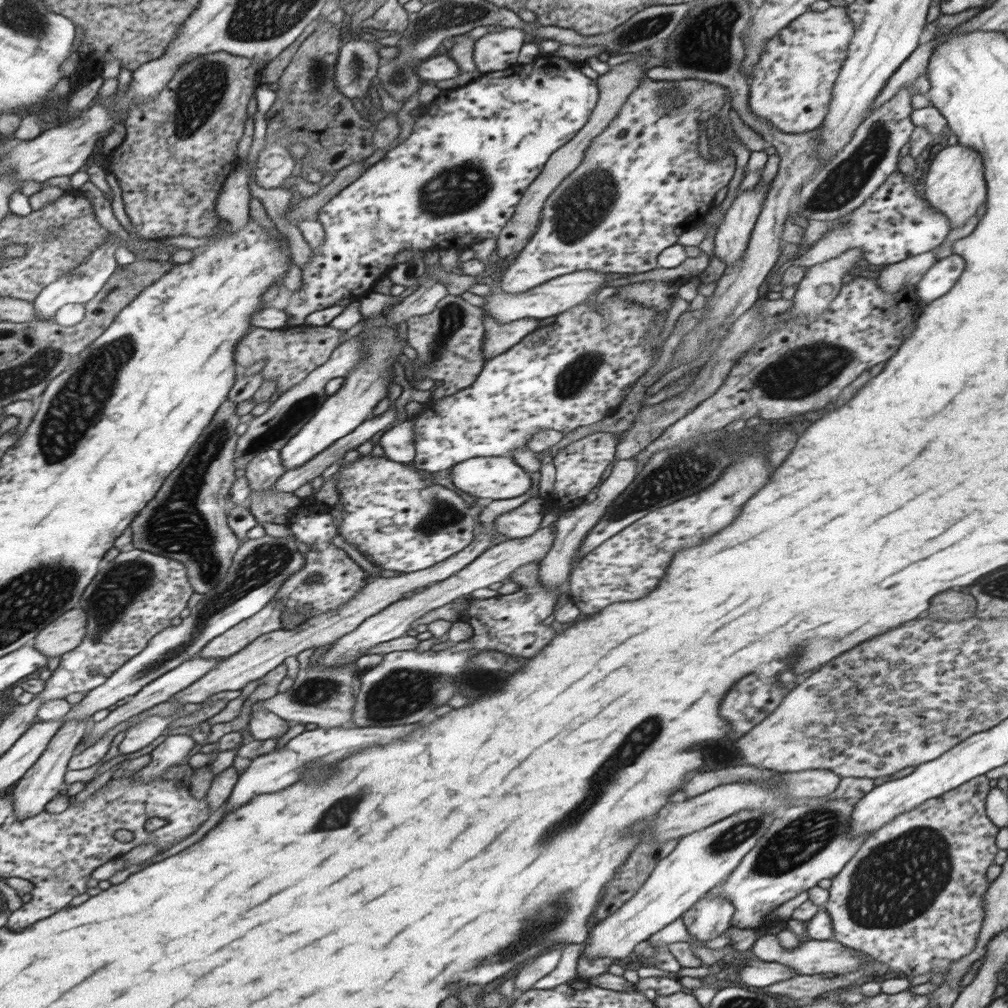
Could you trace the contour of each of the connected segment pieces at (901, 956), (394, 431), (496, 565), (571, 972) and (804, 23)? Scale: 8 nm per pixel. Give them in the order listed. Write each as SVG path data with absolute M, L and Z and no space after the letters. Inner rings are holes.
M986 775L976 776L975 779L967 780L964 784L954 788L954 790L936 798L928 799L911 811L894 817L887 825L881 826L876 832L867 837L864 844L858 848L858 852L848 860L848 864L844 866L844 869L832 879L828 901L822 906L825 912L828 912L830 919L832 919L833 940L848 948L854 948L859 952L866 953L872 959L888 965L890 971L898 970L898 972L904 972L909 978L918 976L919 970L932 968L937 972L933 974L934 980L937 980L938 976L939 978L944 977L950 971L952 962L974 950L979 931L982 928L984 915L983 897L990 884L985 874L987 869L994 865L996 853L999 851L996 845L996 834L998 834L1000 828L986 816L985 812L985 800L991 790L988 783L989 779ZM918 892L930 892L932 904L926 904L924 898Z
M411 419L398 424L382 434L380 446L384 449L384 457L399 464L412 464L415 458Z
M553 526L542 528L534 532L531 536L522 539L510 539L499 544L492 544L478 558L474 559L468 566L461 571L454 573L445 581L434 583L420 592L414 592L399 601L396 601L374 616L367 618L354 629L354 631L338 638L332 643L330 649L320 658L320 666L324 669L339 668L344 664L356 662L368 648L388 642L389 640L401 637L410 629L414 620L422 618L422 615L436 609L464 594L472 594L478 588L488 588L494 582L502 582L512 575L516 567L520 567L532 561L540 562L552 547L555 534Z
M585 943L570 944L563 947L562 956L558 966L543 976L532 986L532 989L552 989L564 983L575 983L577 981L577 961L584 952Z
M834 6L824 12L806 11L776 32L774 38L767 40L767 46L761 53L760 61L756 62L750 76L746 76L750 92L748 103L752 113L758 118L770 121L774 127L784 133L806 133L819 128L828 113L832 89L847 58L849 40L854 36L854 24L850 22L845 8Z

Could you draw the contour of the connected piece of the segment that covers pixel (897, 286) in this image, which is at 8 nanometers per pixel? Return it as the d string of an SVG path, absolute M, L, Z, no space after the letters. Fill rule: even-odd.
M928 251L888 265L880 271L878 278L876 278L878 287L882 287L884 291L903 292L905 285L914 284L917 286L924 273L936 261L936 252Z

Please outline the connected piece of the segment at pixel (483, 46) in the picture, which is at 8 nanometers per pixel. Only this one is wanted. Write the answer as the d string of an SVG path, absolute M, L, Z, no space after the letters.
M498 28L476 40L474 64L482 74L504 70L516 64L524 44L522 29Z

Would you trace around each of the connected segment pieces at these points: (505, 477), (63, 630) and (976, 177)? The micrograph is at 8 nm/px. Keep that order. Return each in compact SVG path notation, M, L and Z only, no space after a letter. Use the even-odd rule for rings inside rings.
M480 456L464 460L452 468L449 485L467 492L474 498L492 498L502 500L522 496L535 485L535 477L530 477L512 457Z
M73 608L53 620L34 638L32 644L49 658L66 655L83 642L87 634L88 612Z
M962 144L947 145L933 159L925 180L926 200L950 219L950 230L962 226L987 200L984 159L978 151Z

